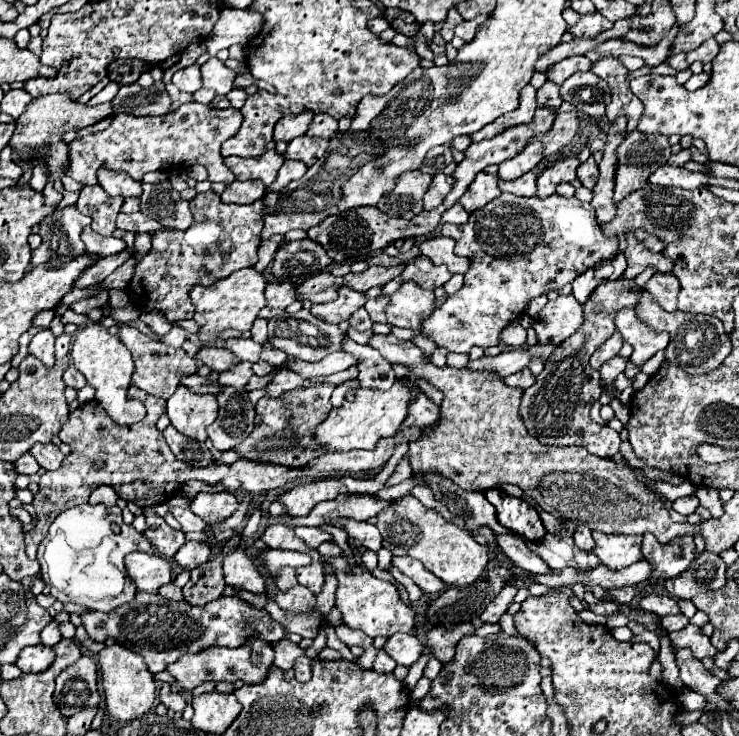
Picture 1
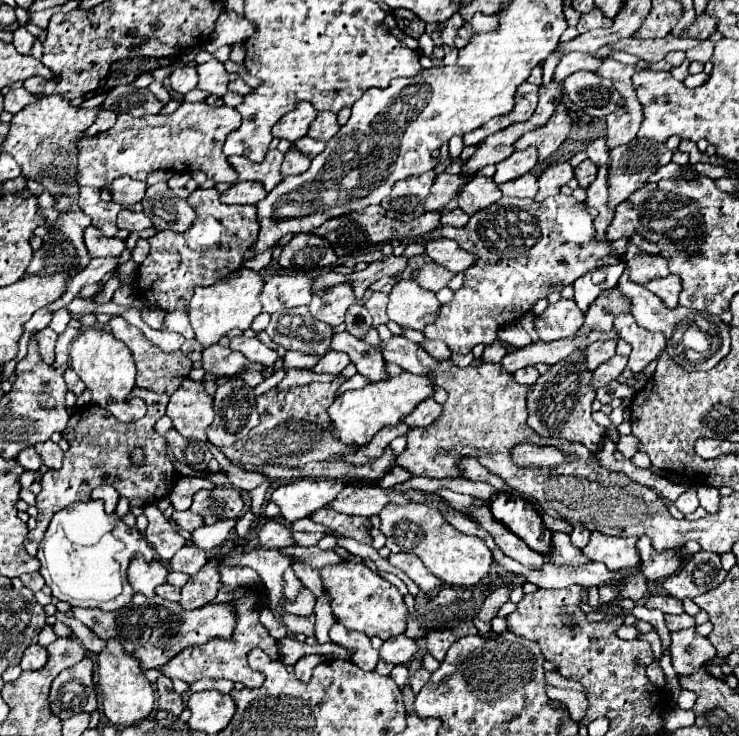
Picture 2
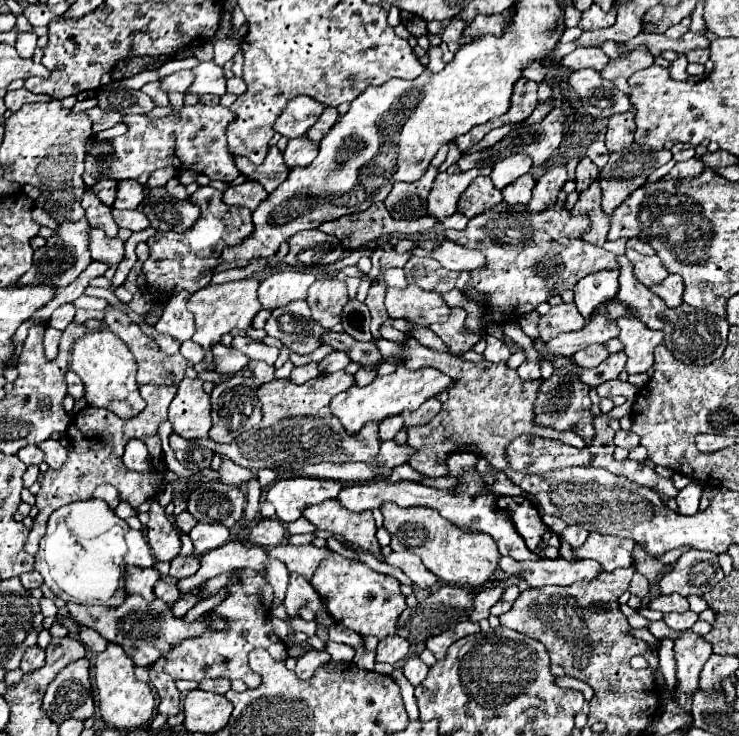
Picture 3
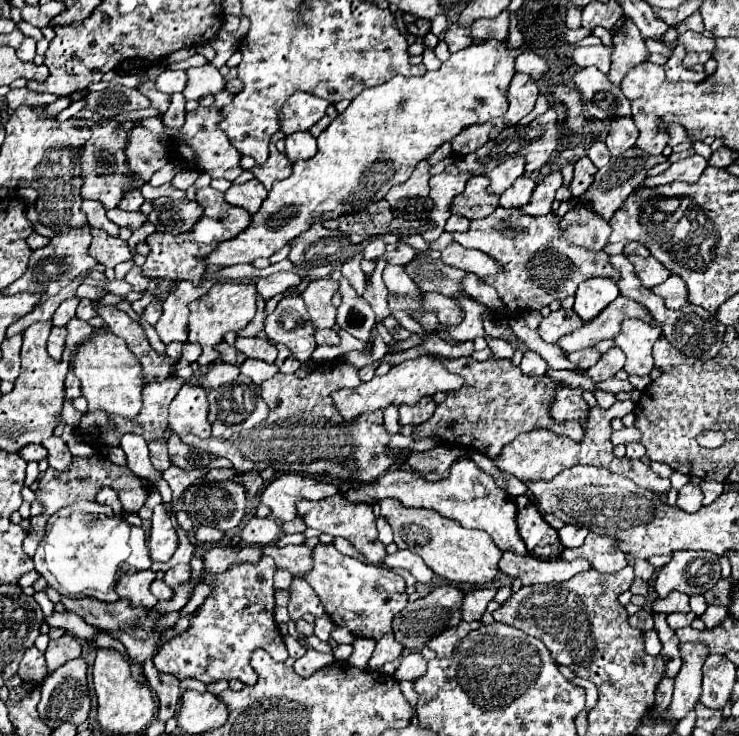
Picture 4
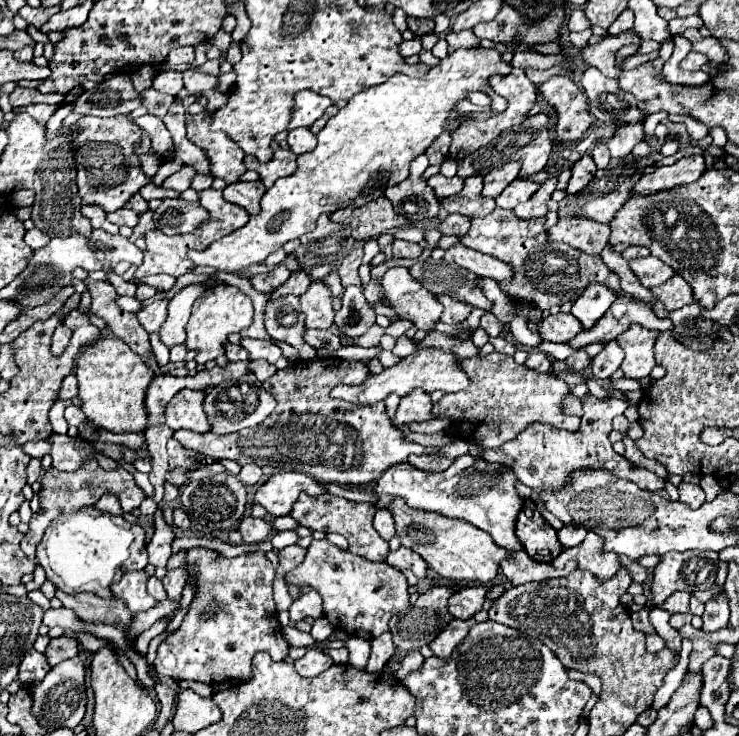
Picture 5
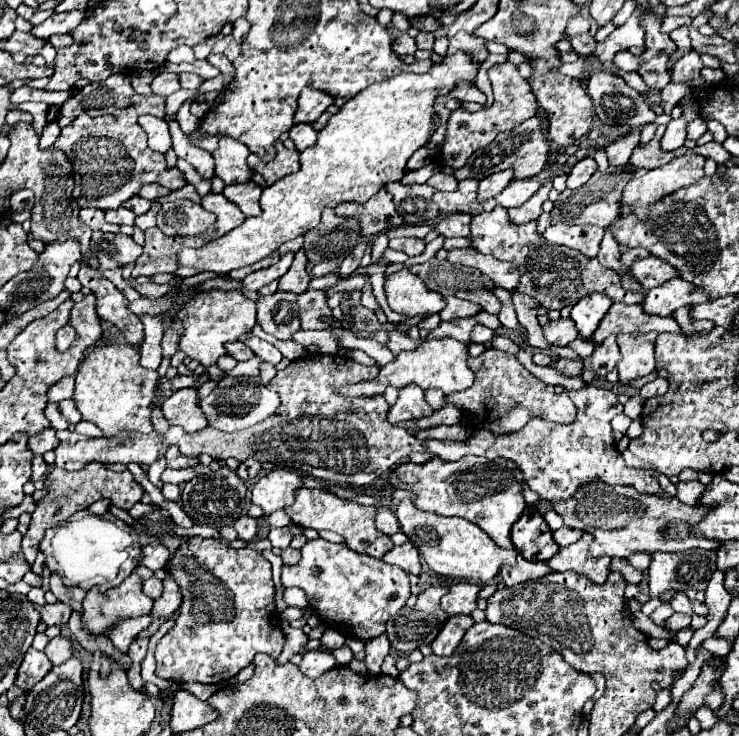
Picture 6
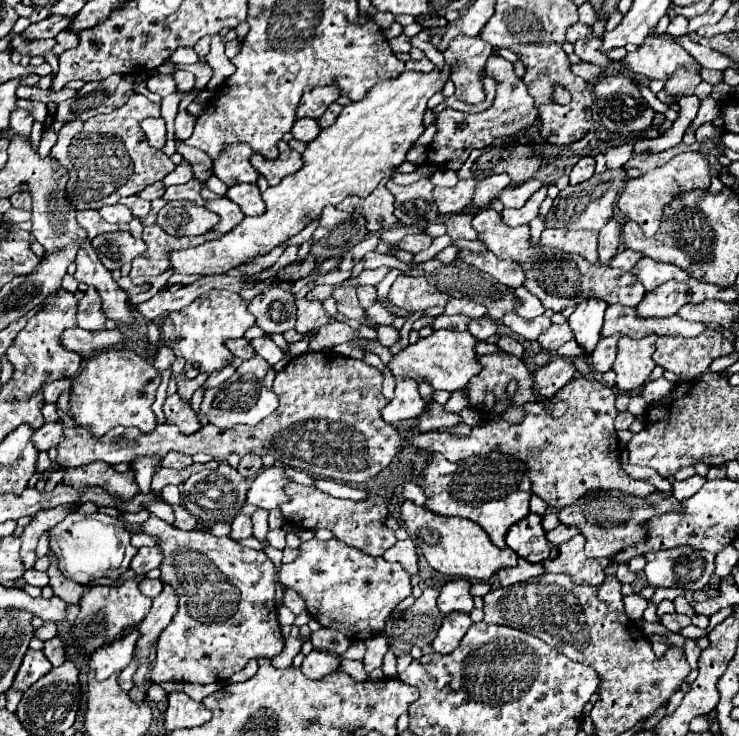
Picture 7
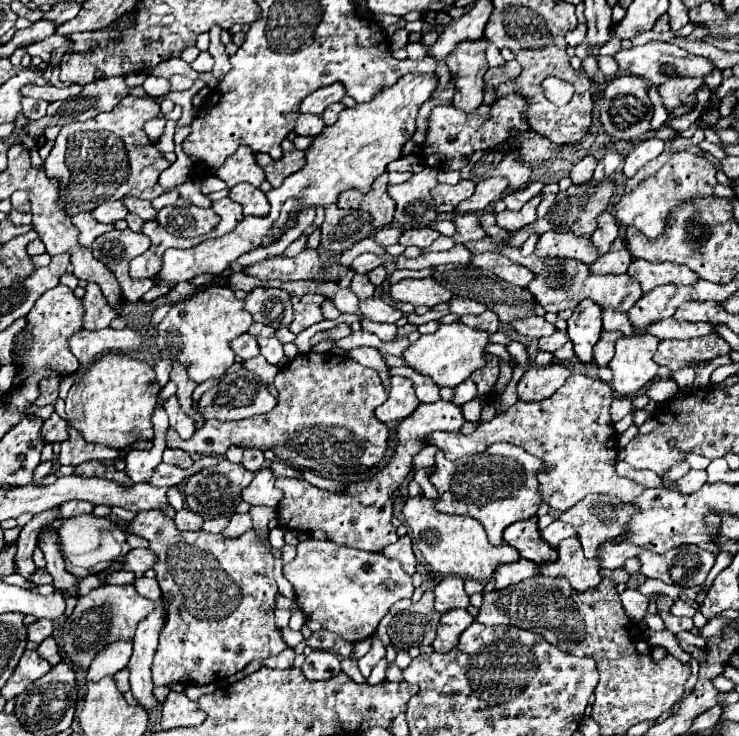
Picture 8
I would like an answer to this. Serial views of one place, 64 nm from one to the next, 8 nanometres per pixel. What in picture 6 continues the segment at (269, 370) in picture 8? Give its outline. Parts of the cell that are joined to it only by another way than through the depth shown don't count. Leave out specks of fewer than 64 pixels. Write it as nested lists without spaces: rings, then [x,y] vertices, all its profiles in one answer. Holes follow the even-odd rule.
[[[258,356],[246,360],[246,362],[238,362],[238,366],[234,370],[228,370],[228,376],[260,376],[260,364],[262,360]]]

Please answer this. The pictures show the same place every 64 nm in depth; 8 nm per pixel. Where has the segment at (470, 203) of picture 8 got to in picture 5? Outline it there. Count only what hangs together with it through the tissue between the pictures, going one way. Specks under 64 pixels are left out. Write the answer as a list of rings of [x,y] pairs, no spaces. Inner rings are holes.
[[[510,162],[502,168],[492,170],[490,174],[484,176],[484,188],[482,188],[482,196],[486,198],[496,198],[498,194],[502,194],[502,190],[518,178],[520,172],[520,164],[518,162]]]

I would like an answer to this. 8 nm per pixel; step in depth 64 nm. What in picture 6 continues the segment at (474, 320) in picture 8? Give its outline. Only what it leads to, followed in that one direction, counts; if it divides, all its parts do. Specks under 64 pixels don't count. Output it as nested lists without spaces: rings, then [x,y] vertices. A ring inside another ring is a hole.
[[[476,324],[474,326],[474,330],[472,330],[472,342],[480,342],[480,344],[486,344],[486,342],[490,342],[490,338],[494,336],[496,332],[492,330],[492,328],[488,328],[488,326],[484,326],[484,324]]]

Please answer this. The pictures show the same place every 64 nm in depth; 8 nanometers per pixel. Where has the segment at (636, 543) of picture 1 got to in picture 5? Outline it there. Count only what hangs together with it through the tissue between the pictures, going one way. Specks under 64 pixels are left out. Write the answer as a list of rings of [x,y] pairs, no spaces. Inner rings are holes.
[[[588,532],[582,544],[564,548],[558,558],[552,560],[552,564],[554,568],[564,568],[564,564],[570,560],[578,562],[580,570],[588,570],[598,576],[598,580],[610,580],[610,576],[614,576],[620,568],[618,556],[614,552],[604,552],[602,540],[594,532]]]

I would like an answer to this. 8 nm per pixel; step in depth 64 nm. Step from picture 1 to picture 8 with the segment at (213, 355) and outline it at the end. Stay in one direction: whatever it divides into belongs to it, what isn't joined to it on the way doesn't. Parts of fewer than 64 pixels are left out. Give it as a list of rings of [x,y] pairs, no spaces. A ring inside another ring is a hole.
[[[244,332],[242,336],[234,338],[232,340],[232,350],[236,356],[240,356],[242,360],[248,360],[248,358],[254,358],[260,354],[260,348],[258,348],[258,340],[256,336]]]

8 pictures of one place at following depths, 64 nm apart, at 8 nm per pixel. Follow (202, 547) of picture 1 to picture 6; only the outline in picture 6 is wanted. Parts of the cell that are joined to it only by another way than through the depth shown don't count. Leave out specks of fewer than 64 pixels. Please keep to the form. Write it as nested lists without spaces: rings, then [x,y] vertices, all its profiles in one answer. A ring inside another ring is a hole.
[[[172,578],[164,580],[164,592],[158,600],[154,600],[154,608],[150,612],[152,622],[162,622],[162,620],[170,620],[174,616],[174,612],[180,608],[182,602],[182,594],[178,590],[178,584]]]

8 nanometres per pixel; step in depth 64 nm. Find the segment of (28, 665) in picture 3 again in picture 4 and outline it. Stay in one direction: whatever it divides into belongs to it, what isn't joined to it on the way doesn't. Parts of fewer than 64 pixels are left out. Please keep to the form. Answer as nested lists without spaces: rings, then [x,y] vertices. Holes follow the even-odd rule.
[[[30,648],[22,662],[20,662],[20,668],[18,668],[18,676],[26,682],[30,680],[30,684],[40,684],[48,674],[48,668],[46,668],[46,660],[44,660],[44,654],[38,652],[36,648]]]

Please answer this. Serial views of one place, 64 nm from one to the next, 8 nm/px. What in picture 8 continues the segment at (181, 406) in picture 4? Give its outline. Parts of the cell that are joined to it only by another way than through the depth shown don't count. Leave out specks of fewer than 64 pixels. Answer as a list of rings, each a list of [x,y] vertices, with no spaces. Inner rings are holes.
[[[172,396],[164,406],[166,406],[168,418],[170,418],[170,428],[174,428],[174,430],[178,432],[178,436],[190,438],[190,436],[194,434],[196,426],[194,426],[194,422],[192,422],[192,418],[188,418],[188,416],[182,412],[182,408],[178,406],[176,396]]]

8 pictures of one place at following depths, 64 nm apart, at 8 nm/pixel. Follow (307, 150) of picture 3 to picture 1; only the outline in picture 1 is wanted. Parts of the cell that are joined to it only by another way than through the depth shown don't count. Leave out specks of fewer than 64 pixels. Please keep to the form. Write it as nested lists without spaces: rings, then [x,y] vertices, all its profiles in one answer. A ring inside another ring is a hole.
[[[284,160],[282,168],[280,168],[280,172],[278,172],[278,178],[276,178],[276,182],[268,188],[268,192],[270,192],[270,190],[282,190],[288,182],[302,178],[302,176],[306,174],[306,170],[308,170],[308,166],[306,166],[304,162],[298,162],[298,160]]]

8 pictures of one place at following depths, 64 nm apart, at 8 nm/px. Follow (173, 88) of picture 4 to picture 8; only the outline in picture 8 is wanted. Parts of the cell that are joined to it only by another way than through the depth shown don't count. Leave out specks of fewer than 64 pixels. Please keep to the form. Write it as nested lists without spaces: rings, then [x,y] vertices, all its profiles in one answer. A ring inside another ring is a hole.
[[[148,76],[148,78],[144,80],[142,88],[146,90],[146,94],[148,94],[148,96],[154,96],[154,98],[158,98],[158,96],[164,96],[164,94],[168,94],[168,92],[170,92],[170,82],[168,82],[166,78]]]

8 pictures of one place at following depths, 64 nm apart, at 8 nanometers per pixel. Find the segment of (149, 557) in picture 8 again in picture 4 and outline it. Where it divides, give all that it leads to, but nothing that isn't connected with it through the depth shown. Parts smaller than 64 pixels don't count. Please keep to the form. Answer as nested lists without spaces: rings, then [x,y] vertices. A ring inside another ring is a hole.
[[[164,504],[154,506],[152,532],[150,532],[148,548],[150,548],[152,562],[168,562],[178,548],[178,534],[172,526],[172,520],[166,514]]]

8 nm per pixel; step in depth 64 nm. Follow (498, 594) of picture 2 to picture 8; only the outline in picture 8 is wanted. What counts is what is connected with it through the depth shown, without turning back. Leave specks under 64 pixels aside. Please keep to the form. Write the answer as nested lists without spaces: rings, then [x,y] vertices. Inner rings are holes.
[[[454,576],[454,578],[444,578],[436,588],[434,588],[434,608],[438,612],[448,612],[454,608],[468,608],[468,594],[464,592],[464,580]]]

